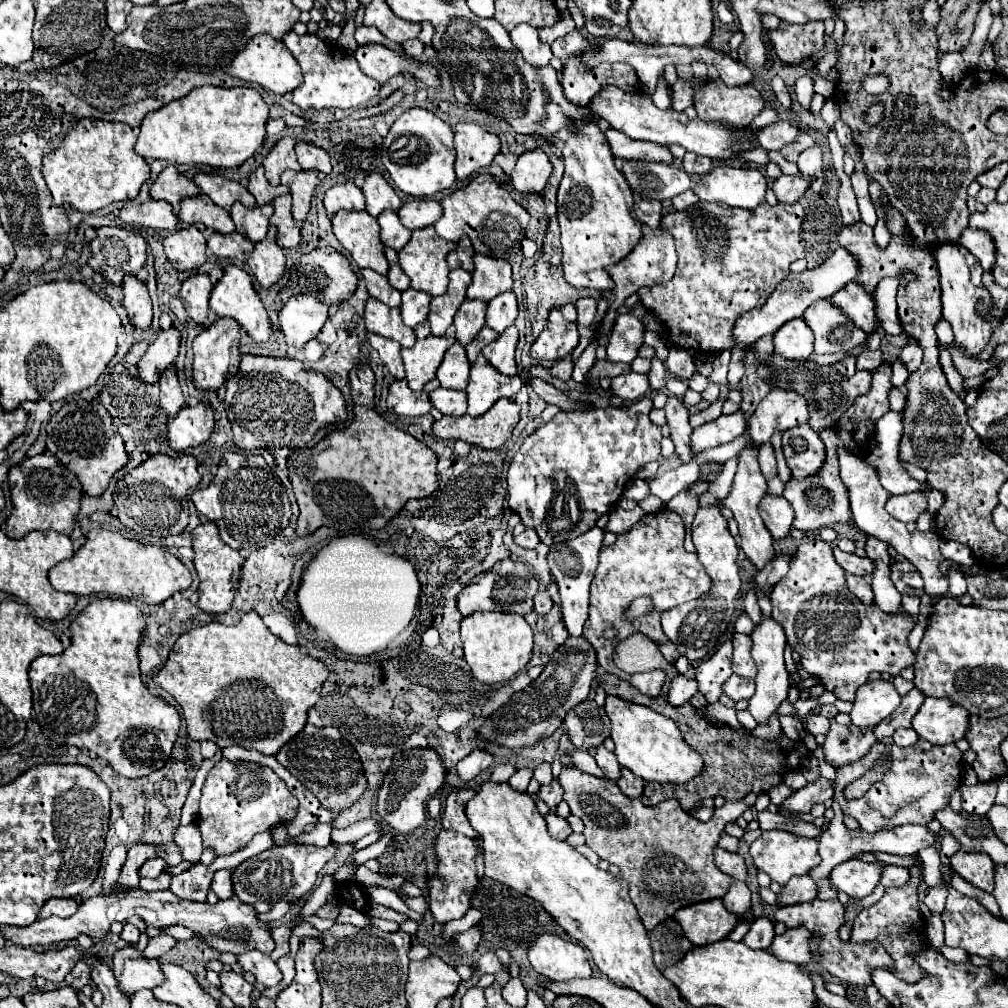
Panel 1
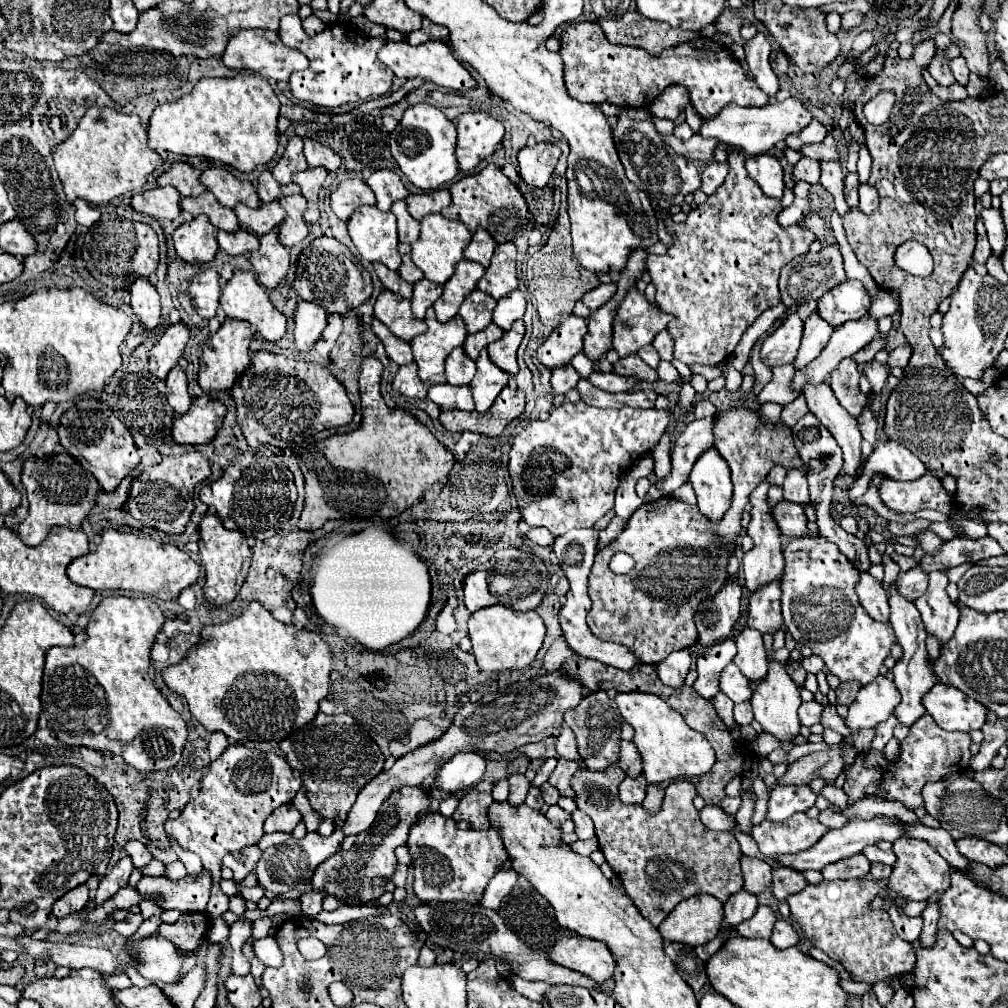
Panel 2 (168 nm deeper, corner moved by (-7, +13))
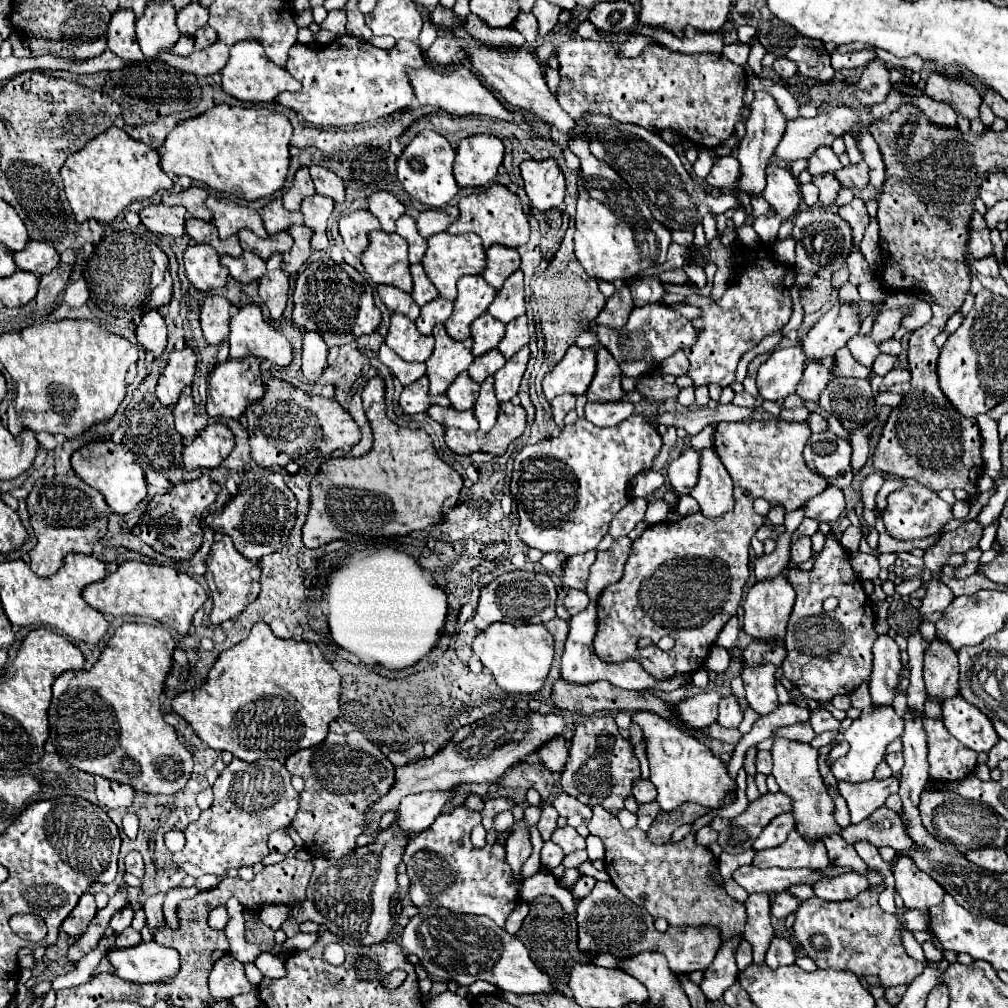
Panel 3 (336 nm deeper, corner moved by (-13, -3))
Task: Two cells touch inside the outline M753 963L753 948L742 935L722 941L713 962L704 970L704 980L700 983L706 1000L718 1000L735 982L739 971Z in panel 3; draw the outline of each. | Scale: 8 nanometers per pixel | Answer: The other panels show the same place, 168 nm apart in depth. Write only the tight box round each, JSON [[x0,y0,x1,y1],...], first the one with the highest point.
[[700,935,742,1000],[736,939,753,971]]

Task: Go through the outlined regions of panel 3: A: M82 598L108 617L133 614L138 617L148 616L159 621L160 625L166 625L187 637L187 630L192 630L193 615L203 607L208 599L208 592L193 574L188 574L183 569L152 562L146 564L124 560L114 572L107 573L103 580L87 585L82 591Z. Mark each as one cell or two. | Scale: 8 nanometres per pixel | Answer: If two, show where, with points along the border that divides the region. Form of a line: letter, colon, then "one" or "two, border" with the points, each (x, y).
A: one

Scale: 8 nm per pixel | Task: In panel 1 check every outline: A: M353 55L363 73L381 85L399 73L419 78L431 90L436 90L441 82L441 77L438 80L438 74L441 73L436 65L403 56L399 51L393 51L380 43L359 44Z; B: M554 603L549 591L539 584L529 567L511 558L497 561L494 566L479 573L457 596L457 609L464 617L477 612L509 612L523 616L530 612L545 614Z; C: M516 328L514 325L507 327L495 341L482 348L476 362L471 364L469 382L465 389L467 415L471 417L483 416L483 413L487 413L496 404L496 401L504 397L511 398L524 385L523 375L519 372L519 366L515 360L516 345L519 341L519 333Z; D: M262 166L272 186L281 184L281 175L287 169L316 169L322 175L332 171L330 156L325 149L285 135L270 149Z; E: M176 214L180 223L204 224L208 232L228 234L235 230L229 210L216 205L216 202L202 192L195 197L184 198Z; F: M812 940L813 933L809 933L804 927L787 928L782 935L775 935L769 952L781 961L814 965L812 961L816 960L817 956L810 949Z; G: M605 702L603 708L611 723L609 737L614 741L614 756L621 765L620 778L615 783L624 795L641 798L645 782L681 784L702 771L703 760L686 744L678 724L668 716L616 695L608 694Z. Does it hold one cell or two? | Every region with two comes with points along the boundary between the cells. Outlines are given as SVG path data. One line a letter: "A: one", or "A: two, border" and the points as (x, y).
A: one
B: two, border (540, 585), (532, 597), (533, 611)
C: two, border (482, 352), (483, 356), (503, 374), (513, 375), (520, 373)
D: two, border (297, 140), (294, 143), (294, 151), (301, 168)
E: one
F: one
G: two, border (621, 768), (629, 768), (644, 782)

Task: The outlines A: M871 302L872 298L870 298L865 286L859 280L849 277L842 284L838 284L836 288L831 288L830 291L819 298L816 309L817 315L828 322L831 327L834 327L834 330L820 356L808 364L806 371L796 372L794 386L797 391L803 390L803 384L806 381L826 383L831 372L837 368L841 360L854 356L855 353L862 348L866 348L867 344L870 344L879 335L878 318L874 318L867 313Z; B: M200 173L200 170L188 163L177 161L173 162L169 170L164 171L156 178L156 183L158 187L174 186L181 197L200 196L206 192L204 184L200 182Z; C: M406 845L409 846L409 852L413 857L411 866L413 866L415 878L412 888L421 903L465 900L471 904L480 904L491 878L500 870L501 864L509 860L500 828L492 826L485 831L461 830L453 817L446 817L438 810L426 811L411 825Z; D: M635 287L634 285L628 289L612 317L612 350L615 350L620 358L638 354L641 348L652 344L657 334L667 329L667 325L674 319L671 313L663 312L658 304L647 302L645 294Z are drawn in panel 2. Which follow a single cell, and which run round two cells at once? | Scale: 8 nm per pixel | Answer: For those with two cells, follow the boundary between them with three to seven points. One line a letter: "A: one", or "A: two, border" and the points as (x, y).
A: two, border (866, 313), (857, 319), (840, 323), (834, 327)
B: one
C: one
D: one

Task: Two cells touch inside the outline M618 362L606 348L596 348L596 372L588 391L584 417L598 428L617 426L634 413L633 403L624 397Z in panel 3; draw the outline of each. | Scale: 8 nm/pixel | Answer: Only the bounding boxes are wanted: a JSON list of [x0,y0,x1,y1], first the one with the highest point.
[[586,346,624,403],[584,398,634,428]]

